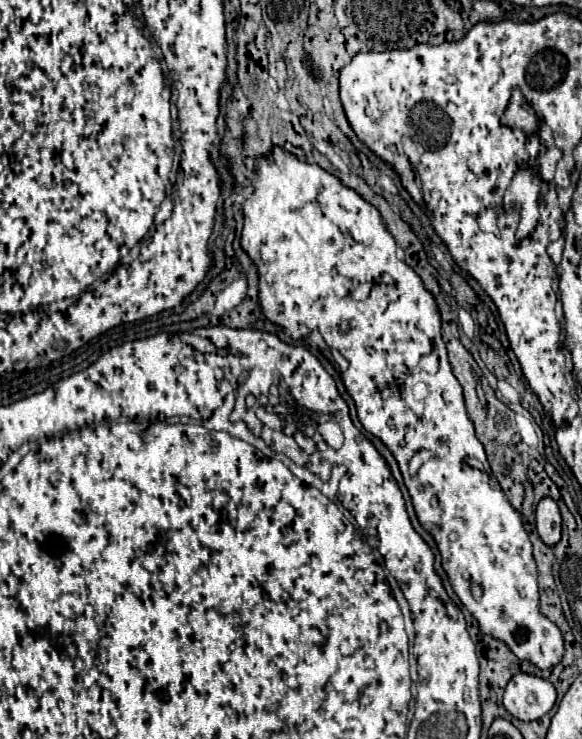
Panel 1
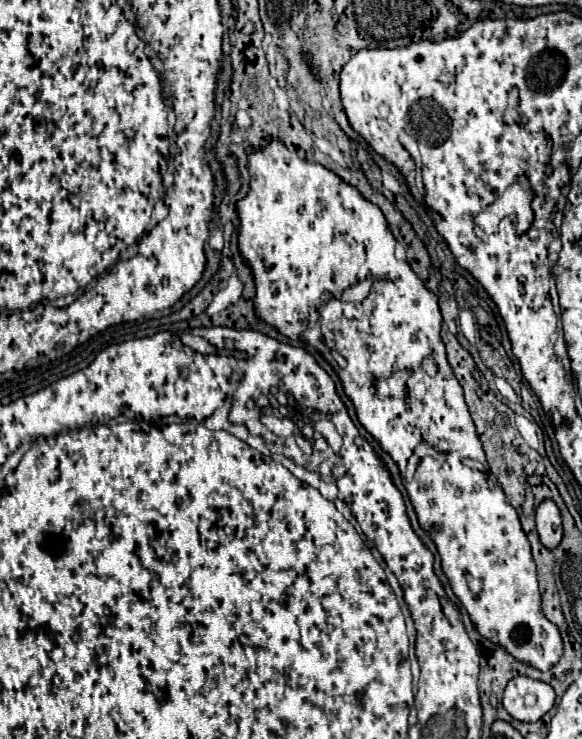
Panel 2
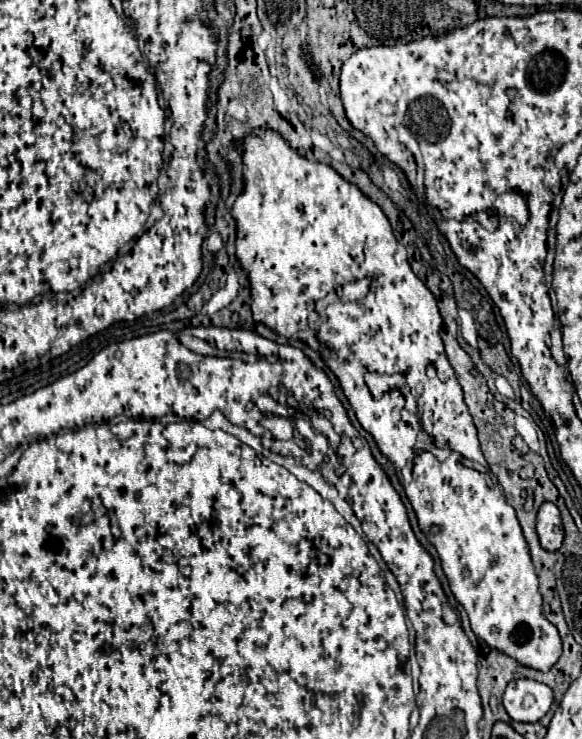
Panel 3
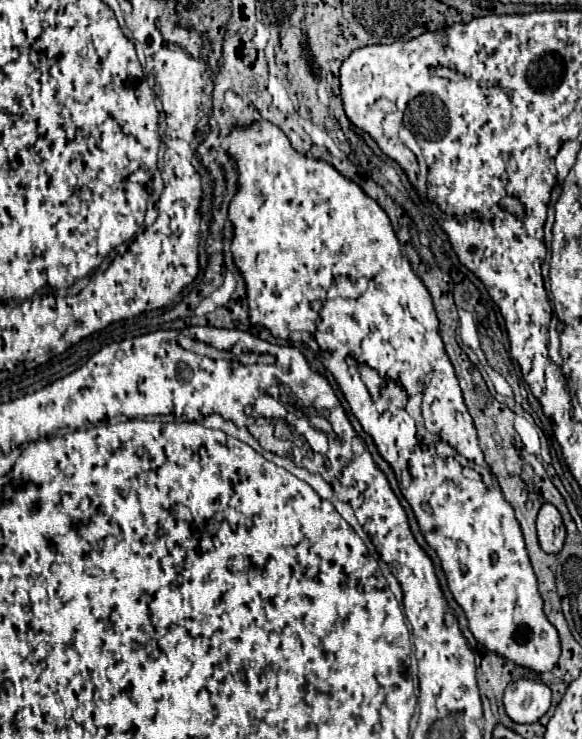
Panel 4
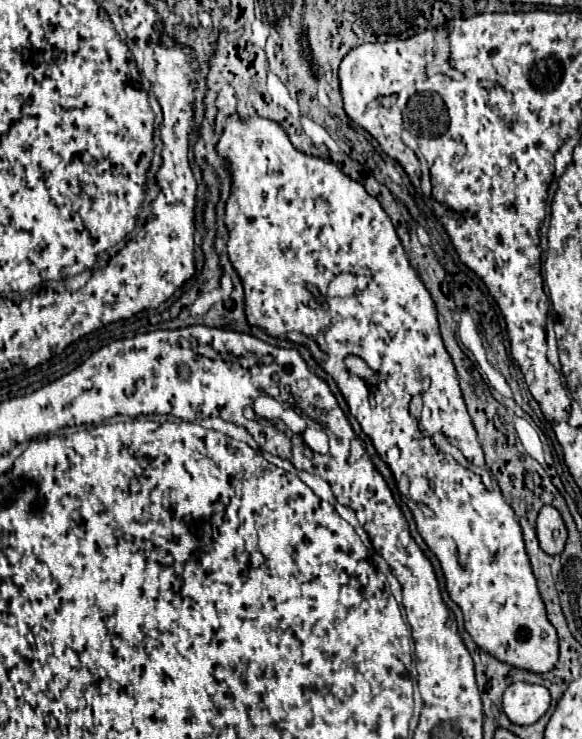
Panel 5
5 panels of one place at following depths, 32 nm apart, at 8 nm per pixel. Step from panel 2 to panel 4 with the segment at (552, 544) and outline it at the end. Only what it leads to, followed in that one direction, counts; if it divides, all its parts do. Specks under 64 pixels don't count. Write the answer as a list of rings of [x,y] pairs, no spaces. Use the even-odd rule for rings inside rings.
[[[544,504],[540,508],[538,518],[536,518],[536,530],[538,530],[538,540],[544,552],[558,554],[562,550],[564,540],[566,540],[566,530],[556,506]]]

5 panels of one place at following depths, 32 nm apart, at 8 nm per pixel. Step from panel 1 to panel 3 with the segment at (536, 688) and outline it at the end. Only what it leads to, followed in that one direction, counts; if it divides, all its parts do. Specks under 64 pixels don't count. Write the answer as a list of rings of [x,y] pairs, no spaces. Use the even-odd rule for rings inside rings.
[[[512,680],[504,692],[504,708],[514,722],[536,722],[552,706],[552,690],[536,680]]]

